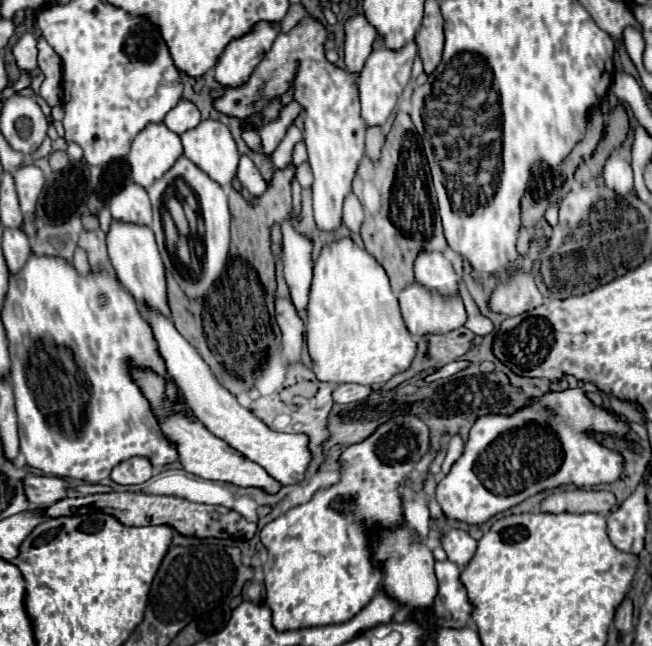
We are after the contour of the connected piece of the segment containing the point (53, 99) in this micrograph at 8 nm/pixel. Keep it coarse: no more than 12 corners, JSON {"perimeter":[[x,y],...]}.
{"perimeter":[[40,65],[44,81],[40,97],[60,105],[62,69],[60,65]]}

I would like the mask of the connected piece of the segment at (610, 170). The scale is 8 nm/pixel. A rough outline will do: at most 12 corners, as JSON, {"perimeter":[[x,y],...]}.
{"perimeter":[[612,155],[604,167],[606,187],[632,191],[632,167]]}

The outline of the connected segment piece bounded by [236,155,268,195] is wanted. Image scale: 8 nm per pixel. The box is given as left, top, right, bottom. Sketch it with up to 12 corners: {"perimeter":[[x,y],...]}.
{"perimeter":[[248,155],[240,157],[236,177],[252,193],[262,195],[266,181]]}

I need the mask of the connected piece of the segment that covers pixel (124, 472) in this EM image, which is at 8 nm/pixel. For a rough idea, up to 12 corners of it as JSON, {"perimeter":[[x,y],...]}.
{"perimeter":[[146,457],[118,463],[110,477],[120,485],[140,485],[152,477]]}

